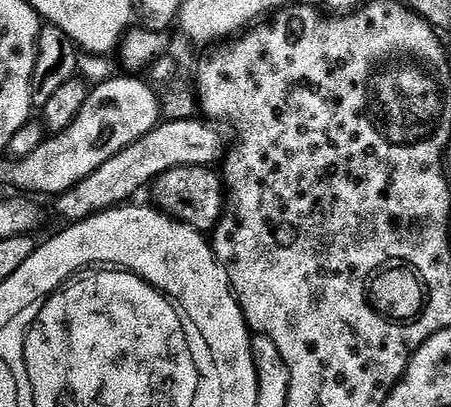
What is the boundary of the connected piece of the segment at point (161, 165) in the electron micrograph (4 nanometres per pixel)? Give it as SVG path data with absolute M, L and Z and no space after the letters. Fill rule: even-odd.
M201 118L183 121L165 120L158 123L151 132L141 137L135 144L128 145L122 152L107 160L79 184L72 186L67 193L55 199L56 214L72 224L91 217L95 213L124 205L143 186L148 187L163 172L175 167L208 166L220 163L226 153L225 138L218 125Z

